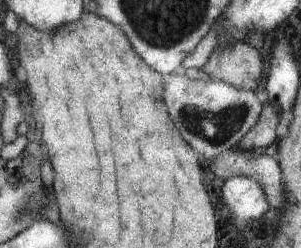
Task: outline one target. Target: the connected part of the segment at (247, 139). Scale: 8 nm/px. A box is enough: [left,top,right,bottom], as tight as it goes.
[238,103,279,150]

